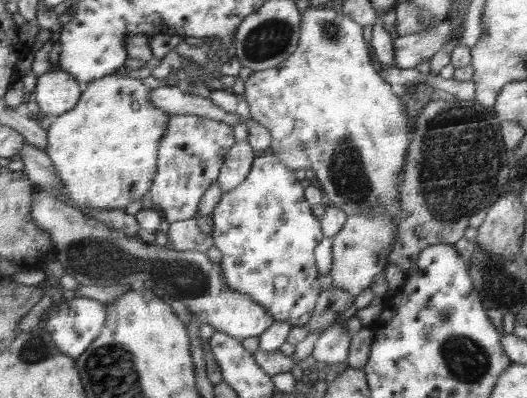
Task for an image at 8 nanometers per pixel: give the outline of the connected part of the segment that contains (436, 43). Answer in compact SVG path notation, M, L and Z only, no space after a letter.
M449 18L426 33L415 33L394 39L394 64L399 68L414 68L418 64L432 58L444 47L446 41L453 35L454 26Z

